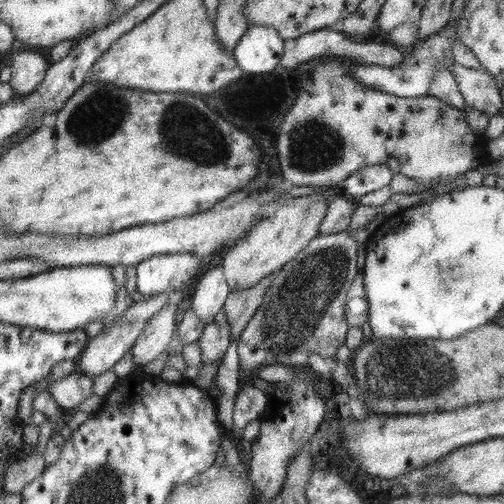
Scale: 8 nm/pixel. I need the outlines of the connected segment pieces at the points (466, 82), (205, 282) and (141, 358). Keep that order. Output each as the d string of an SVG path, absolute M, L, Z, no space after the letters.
M456 61L450 63L449 69L455 76L467 107L475 108L488 116L499 114L502 98L496 86L497 80L486 69L470 69Z
M220 265L203 272L196 281L196 289L190 298L191 307L207 325L223 310L227 296L233 288L227 283Z
M177 301L169 303L143 327L131 351L136 364L144 366L158 358L168 348L176 330Z

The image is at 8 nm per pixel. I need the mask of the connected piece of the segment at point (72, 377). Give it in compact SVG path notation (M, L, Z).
M74 372L60 380L53 380L46 391L52 394L58 407L67 410L76 409L80 402L92 396L92 386L94 386L94 379L91 376Z

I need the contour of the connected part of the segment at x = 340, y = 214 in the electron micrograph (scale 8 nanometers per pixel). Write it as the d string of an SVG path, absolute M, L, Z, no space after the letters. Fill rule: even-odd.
M336 192L328 203L324 220L320 222L319 234L340 234L340 232L348 231L350 218L357 205L357 200Z

